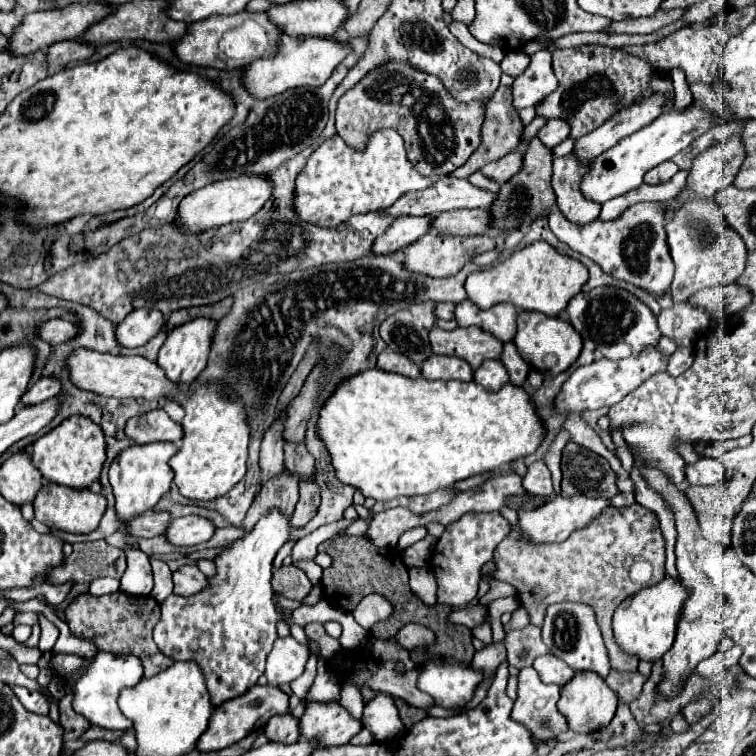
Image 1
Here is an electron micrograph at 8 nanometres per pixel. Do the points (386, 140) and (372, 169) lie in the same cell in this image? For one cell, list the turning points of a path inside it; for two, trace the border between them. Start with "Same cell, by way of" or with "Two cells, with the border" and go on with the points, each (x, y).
Same cell, by way of (379, 154)

